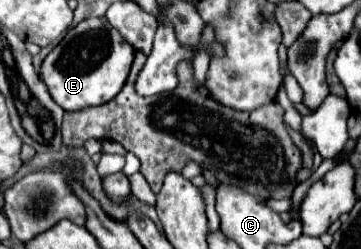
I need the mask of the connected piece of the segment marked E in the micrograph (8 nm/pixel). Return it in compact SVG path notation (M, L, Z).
M87 18L73 26L65 38L47 54L41 64L39 76L47 86L51 98L67 112L77 112L91 106L101 106L113 100L123 88L131 62L133 46L107 24L105 18Z

